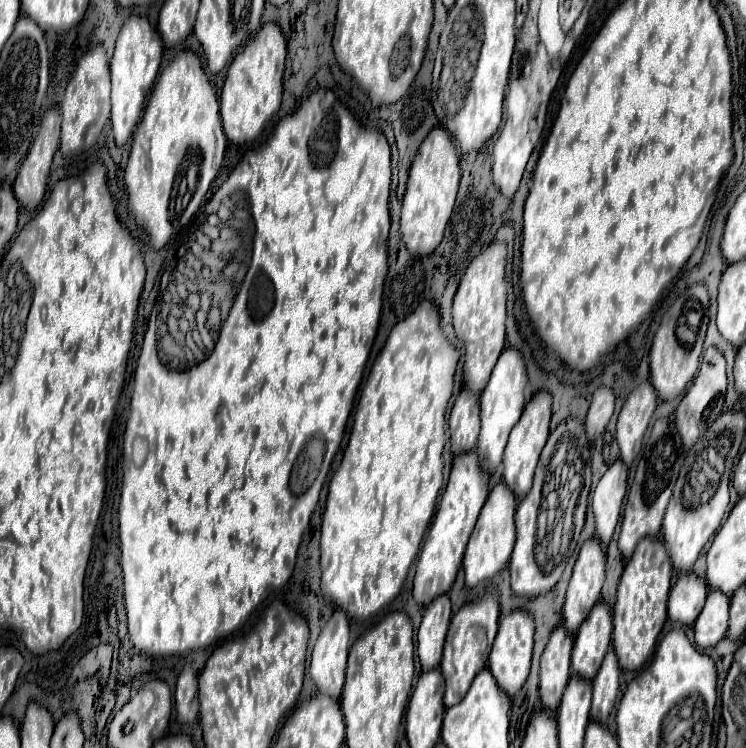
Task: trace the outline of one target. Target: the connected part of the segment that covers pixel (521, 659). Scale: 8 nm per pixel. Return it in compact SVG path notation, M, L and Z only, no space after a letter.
M523 609L509 613L499 623L499 633L495 637L495 643L493 643L493 649L491 649L491 655L489 655L489 669L491 669L497 685L509 697L515 697L521 691L521 687L523 687L523 683L529 675L531 655L533 655L533 633L535 633L533 617Z

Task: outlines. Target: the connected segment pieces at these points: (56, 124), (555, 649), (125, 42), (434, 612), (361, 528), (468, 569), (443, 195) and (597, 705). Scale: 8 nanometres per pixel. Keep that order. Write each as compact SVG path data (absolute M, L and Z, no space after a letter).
M53 107L43 115L41 129L13 185L17 201L29 211L37 209L45 197L51 161L59 147L59 131L61 131L61 117L59 117L59 111Z
M559 625L551 633L549 643L541 655L539 695L543 709L549 713L557 711L565 685L571 677L571 649L573 649L573 639L567 635L565 627Z
M135 15L129 17L117 37L111 61L111 83L113 83L111 125L113 125L115 143L119 147L123 147L131 139L137 123L141 121L145 97L149 95L161 67L161 55L163 55L163 43L159 41L159 33L155 33L155 29L149 25L147 17L135 17Z
M447 595L437 597L431 605L425 607L423 621L417 633L417 655L423 671L439 667L449 621L451 621L451 601Z
M425 301L407 319L399 321L391 329L389 339L387 339L383 351L379 353L379 357L375 359L371 373L363 385L363 391L361 391L363 397L359 397L359 403L357 403L355 423L351 429L349 445L345 449L345 455L343 455L339 469L335 471L335 475L329 483L329 495L327 495L327 505L325 505L325 513L323 513L323 525L321 525L321 591L323 591L323 597L333 601L339 609L343 609L355 621L365 621L367 617L377 613L383 605L387 605L389 601L393 601L399 595L399 591L405 583L405 577L409 573L409 567L419 553L419 545L423 541L423 535L431 523L431 517L433 517L433 511L437 505L437 495L439 495L439 489L443 485L443 457L441 457L441 453L443 453L445 446L445 407L447 407L447 401L451 397L457 361L459 361L459 351L447 343L445 333L439 325L439 313L437 313L435 305Z
M497 483L491 489L491 493L481 509L481 515L477 519L477 525L475 525L471 539L467 543L467 549L465 549L463 571L465 571L467 589L473 589L479 583L489 581L491 577L495 577L499 571L503 571L507 567L511 553L513 553L513 545L515 545L515 521L513 521L515 509L517 509L515 495L509 491L509 487L505 483Z
M437 127L431 131L431 137L423 141L419 147L419 157L415 157L407 191L403 197L403 209L401 209L401 239L405 247L413 255L427 255L433 253L435 247L441 243L445 227L451 219L461 179L459 153L455 151L455 145L451 143L445 129Z
M609 649L607 657L603 659L603 665L593 679L593 705L591 705L591 721L597 723L607 723L609 713L615 707L615 699L619 693L619 665L615 651Z

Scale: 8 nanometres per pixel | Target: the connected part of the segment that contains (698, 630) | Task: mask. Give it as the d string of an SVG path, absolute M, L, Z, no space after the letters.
M719 591L707 595L707 603L695 621L695 643L699 647L717 645L727 633L729 621L729 597Z

